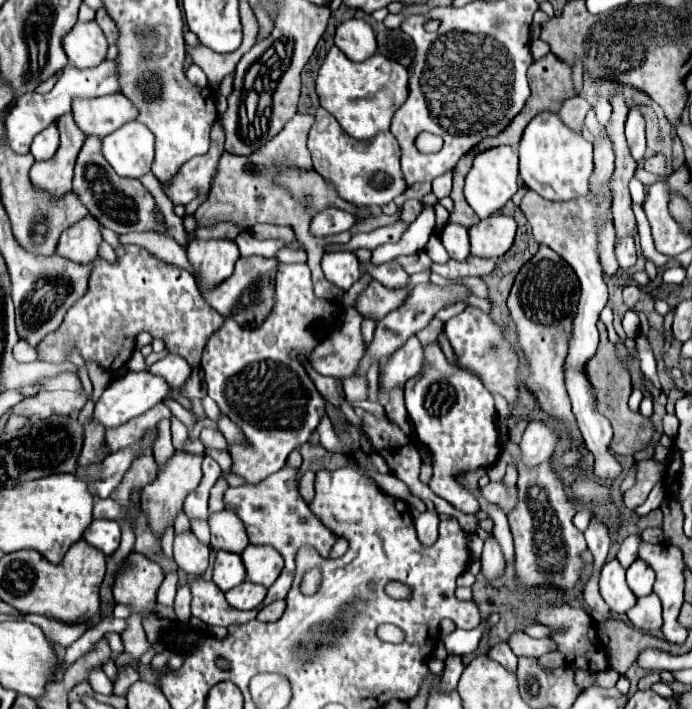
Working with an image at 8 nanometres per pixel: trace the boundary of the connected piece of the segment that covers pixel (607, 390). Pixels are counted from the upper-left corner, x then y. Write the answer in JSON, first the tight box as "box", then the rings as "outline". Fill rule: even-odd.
{"box":[587,322,653,454],"outline":[[[603,322],[597,324],[599,328],[599,348],[597,348],[597,354],[589,360],[587,364],[587,376],[597,392],[597,406],[599,406],[599,412],[605,414],[613,426],[613,440],[611,440],[611,450],[615,454],[635,454],[637,450],[643,450],[649,442],[651,442],[651,436],[653,436],[653,424],[649,422],[649,418],[641,416],[639,412],[633,412],[629,406],[627,406],[627,400],[629,400],[629,394],[631,394],[631,378],[627,376],[627,370],[625,366],[619,362],[617,354],[615,354],[615,346],[609,342],[607,338],[607,328]]]}

